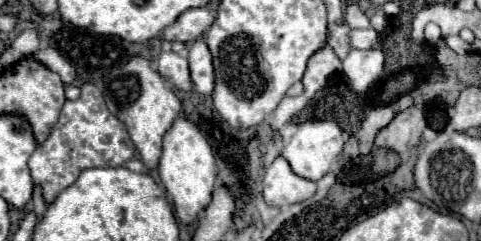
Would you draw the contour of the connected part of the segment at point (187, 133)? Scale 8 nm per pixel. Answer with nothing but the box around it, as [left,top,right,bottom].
[157,117,217,223]

